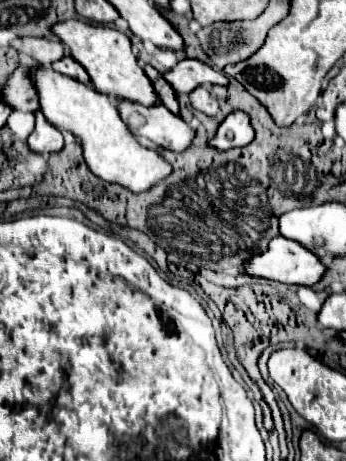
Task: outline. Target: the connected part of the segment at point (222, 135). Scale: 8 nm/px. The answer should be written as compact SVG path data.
M231 112L217 128L215 138L209 140L209 146L215 150L229 150L245 146L253 140L253 128L245 112Z

